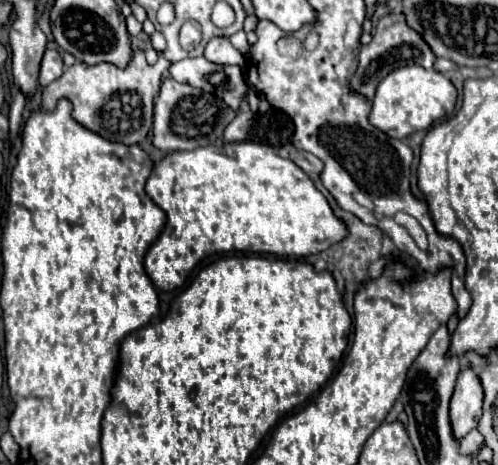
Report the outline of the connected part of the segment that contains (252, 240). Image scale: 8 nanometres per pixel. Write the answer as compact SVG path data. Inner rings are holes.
M224 143L224 147L208 145L194 151L172 151L162 157L146 181L148 197L166 211L166 229L148 249L144 269L152 283L162 291L178 289L200 259L210 253L270 253L280 257L306 257L326 251L330 245L346 237L346 227L340 223L326 197L314 187L310 177L274 153L270 145L260 143Z

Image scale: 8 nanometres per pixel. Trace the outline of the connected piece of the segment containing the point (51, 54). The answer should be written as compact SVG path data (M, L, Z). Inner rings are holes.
M46 49L42 65L40 65L40 85L46 87L52 81L56 81L64 73L64 63L62 57L56 49Z

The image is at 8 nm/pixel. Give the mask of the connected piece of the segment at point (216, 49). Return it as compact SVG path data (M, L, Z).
M226 37L210 39L204 49L204 57L220 65L244 65L244 57L240 55L238 49L232 47L232 43Z

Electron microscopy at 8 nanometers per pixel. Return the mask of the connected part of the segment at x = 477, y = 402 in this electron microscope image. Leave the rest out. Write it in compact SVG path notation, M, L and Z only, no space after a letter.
M464 363L456 379L454 395L450 399L450 423L454 439L460 441L472 429L476 429L480 415L482 415L482 385L472 365Z

